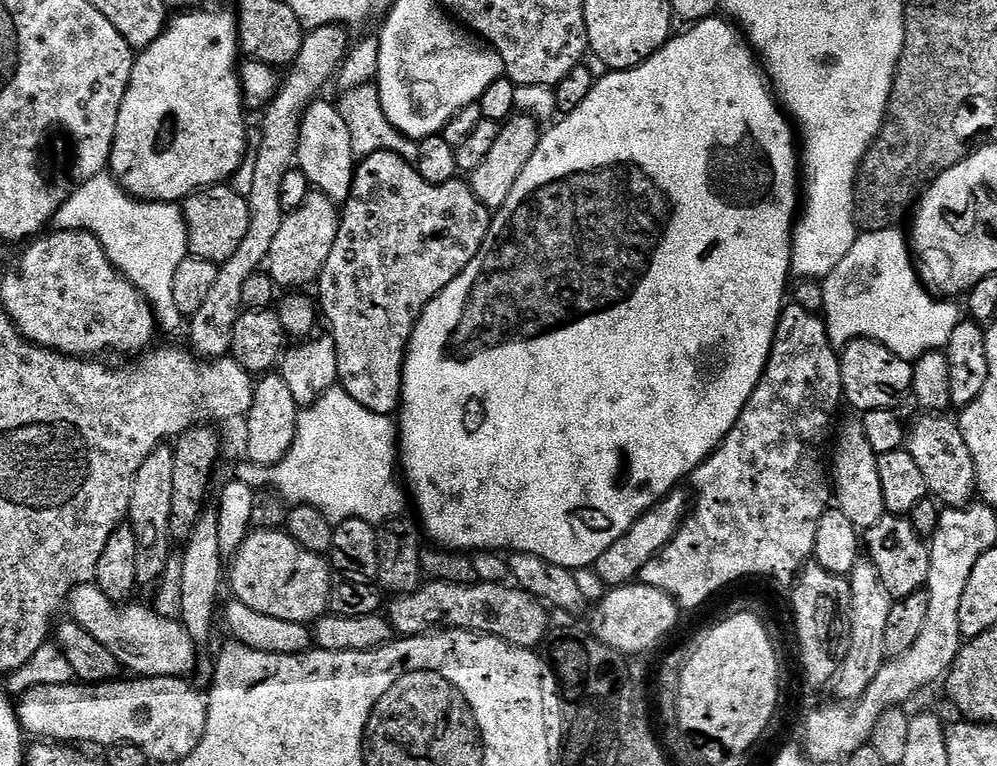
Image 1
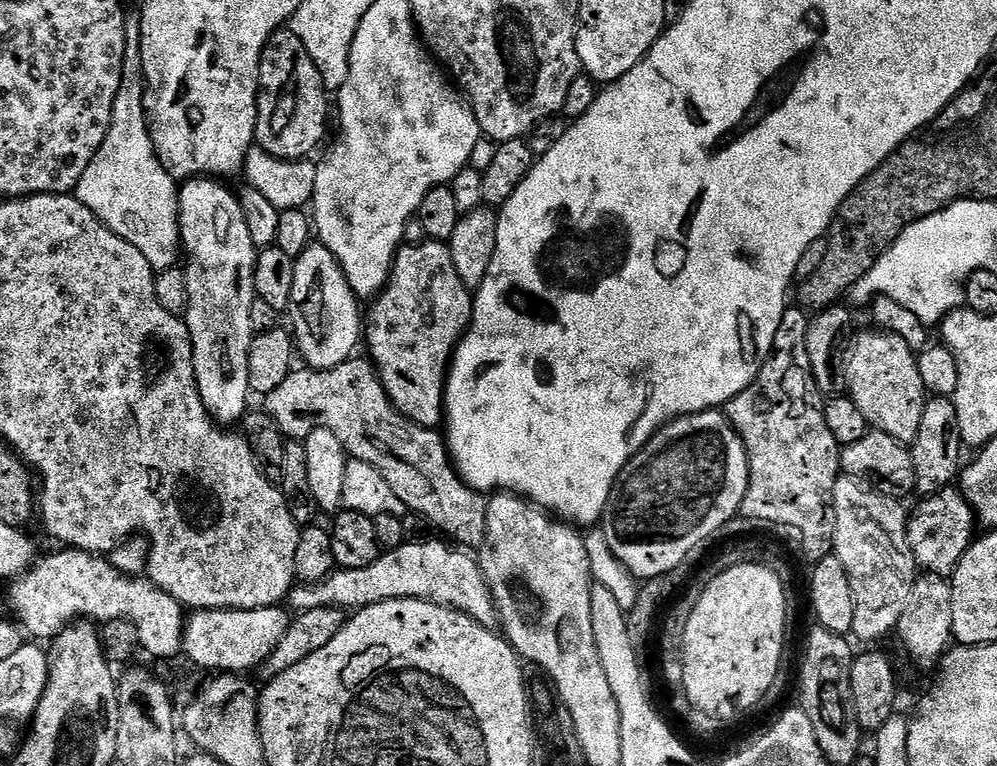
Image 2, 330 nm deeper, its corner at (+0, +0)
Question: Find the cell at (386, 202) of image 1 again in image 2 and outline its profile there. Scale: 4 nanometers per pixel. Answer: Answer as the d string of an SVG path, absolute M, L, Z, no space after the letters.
M431 238L423 242L425 244L409 243L397 255L387 288L374 300L372 321L366 324L366 348L368 344L371 359L382 371L392 403L423 428L436 428L446 412L446 381L454 353L473 319L474 292L464 285L462 269L447 243Z

